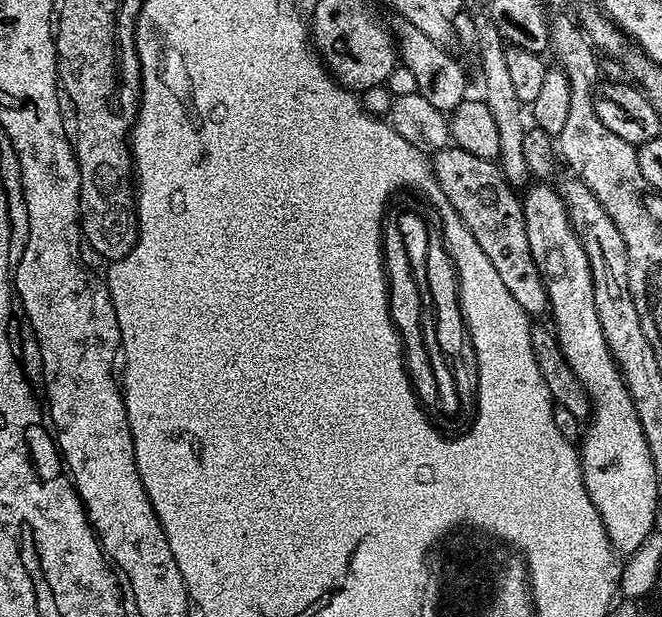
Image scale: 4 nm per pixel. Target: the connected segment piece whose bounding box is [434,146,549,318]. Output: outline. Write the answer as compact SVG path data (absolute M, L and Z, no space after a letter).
M449 146L435 153L434 167L442 194L446 194L446 198L450 198L450 206L458 210L458 218L470 226L470 234L474 234L486 258L490 258L494 270L498 270L506 290L510 290L510 295L529 317L537 318L543 312L545 315L549 311L548 291L534 262L534 254L530 254L524 206L517 189L509 184L499 163Z

